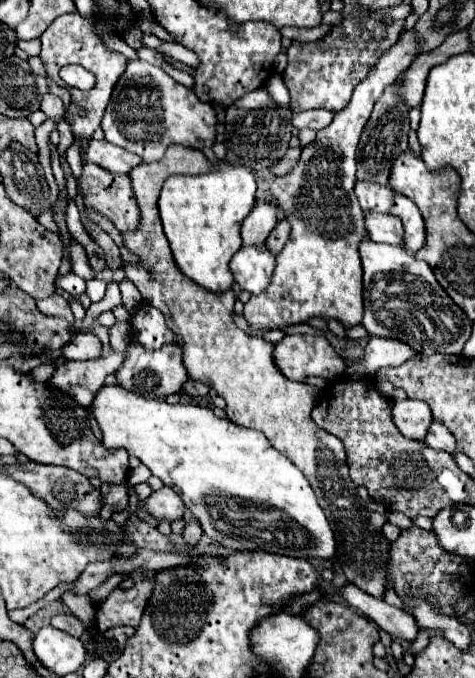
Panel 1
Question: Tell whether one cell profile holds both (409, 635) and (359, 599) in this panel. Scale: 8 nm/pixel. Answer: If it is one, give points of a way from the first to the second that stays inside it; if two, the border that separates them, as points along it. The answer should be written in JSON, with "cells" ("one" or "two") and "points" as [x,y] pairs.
{"cells":"one","points":[[389,610]]}

